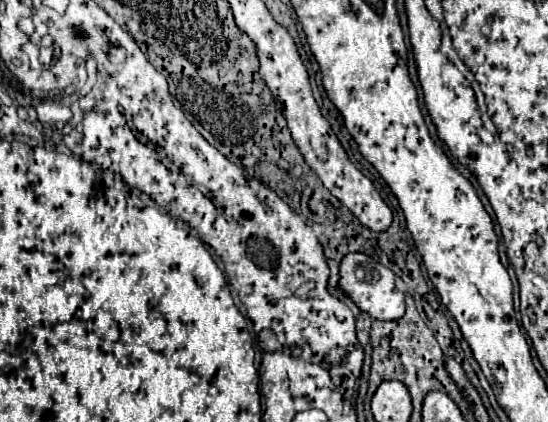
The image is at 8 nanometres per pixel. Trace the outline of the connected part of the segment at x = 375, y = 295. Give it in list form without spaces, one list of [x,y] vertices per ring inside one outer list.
[[[350,252],[340,262],[340,280],[338,288],[362,310],[368,312],[374,320],[398,320],[404,314],[404,292],[394,284],[394,274],[378,260],[372,260],[366,254]]]

